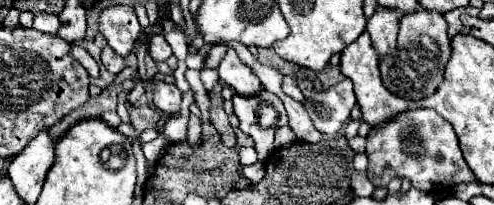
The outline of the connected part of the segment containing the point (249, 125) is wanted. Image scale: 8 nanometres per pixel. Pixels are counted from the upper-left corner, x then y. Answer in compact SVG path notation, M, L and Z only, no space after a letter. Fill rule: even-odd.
M260 90L256 96L234 96L234 114L240 120L240 130L254 138L258 160L266 162L274 152L274 132L288 122L282 100Z

